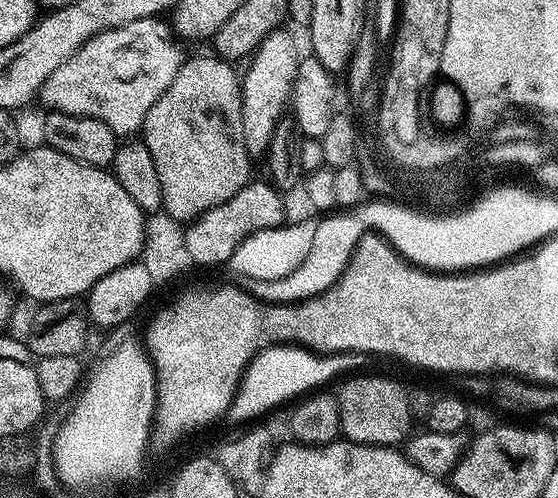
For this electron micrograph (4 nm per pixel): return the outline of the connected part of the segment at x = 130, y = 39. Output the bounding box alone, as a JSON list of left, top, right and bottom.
[42,17,186,136]

